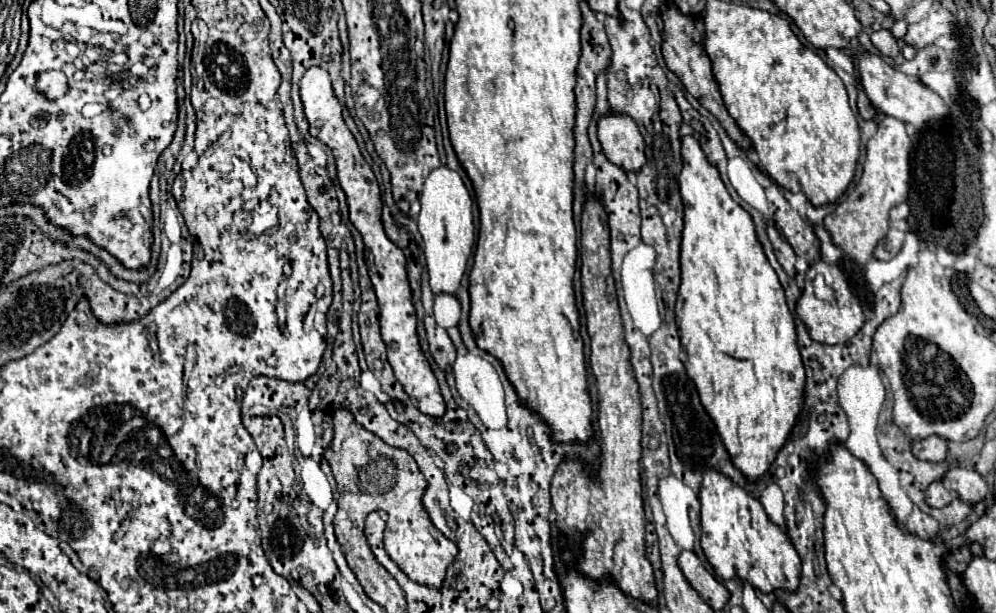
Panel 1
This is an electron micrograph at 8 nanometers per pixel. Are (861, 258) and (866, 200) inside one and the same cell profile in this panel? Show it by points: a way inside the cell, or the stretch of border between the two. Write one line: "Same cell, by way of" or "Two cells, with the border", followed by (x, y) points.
Same cell, by way of (874, 229)

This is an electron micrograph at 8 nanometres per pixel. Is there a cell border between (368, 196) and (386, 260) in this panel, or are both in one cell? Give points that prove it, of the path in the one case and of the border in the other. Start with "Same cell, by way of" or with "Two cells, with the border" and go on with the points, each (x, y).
Same cell, by way of (379, 257)

